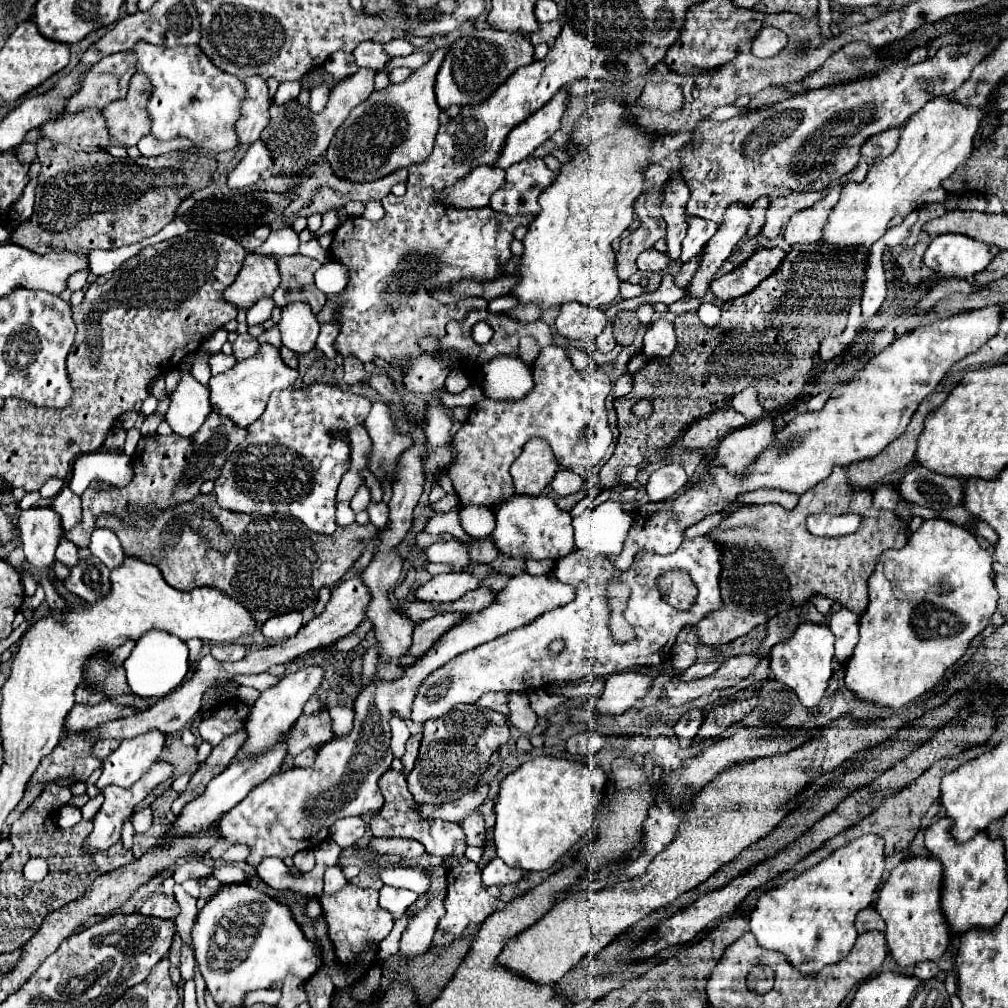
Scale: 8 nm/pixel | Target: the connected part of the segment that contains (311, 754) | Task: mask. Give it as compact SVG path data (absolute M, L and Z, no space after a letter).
M307 748L294 758L295 766L303 768L311 767L314 764L316 753L314 748Z

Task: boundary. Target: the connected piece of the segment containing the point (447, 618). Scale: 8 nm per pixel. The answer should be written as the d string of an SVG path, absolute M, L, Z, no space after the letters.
M443 613L435 615L423 623L419 623L419 629L415 629L415 641L411 645L411 653L403 657L405 665L413 665L421 655L425 655L451 627L459 625L467 615L465 613Z

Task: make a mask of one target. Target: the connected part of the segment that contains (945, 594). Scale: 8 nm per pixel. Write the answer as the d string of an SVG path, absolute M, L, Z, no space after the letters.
M925 519L903 549L883 551L869 577L869 605L861 615L861 639L847 661L845 685L855 691L859 699L895 709L931 691L943 673L963 657L971 639L989 625L995 613L999 595L993 585L991 563L993 557L989 551L979 547L975 535L967 527L947 519Z

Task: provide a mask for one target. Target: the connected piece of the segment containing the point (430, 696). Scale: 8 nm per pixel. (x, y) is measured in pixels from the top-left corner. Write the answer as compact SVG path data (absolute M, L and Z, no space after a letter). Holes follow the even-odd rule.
M709 535L685 539L681 547L671 555L639 553L639 557L635 557L635 565L631 565L629 571L617 571L609 565L605 557L589 557L579 549L569 553L567 557L557 561L555 575L577 587L575 599L563 607L543 613L529 625L523 625L515 631L505 633L503 637L465 651L435 669L435 673L431 673L427 681L423 681L417 693L411 719L425 723L427 719L445 715L455 705L475 703L487 691L527 693L551 681L583 681L595 677L605 679L629 667L655 667L667 661L681 627L695 625L707 613L717 611L725 605L719 589L719 579L723 571L721 559L723 545ZM671 569L687 571L697 585L699 593L695 597L695 603L685 611L671 607L659 591L659 577ZM609 581L621 581L631 589L625 617L635 629L635 637L625 643L615 641L609 631L611 605L607 603L605 595ZM557 639L561 639L565 647L561 653L551 653L549 645Z

